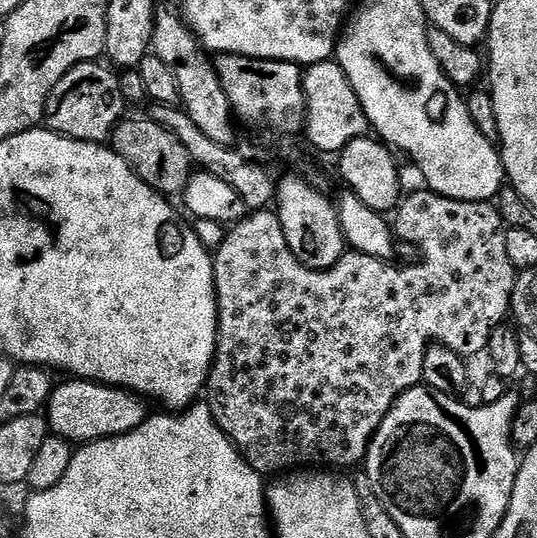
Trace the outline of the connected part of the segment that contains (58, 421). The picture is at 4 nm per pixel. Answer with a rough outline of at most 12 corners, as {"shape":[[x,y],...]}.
{"shape":[[56,383],[45,419],[82,446],[129,434],[148,405],[123,388]]}

